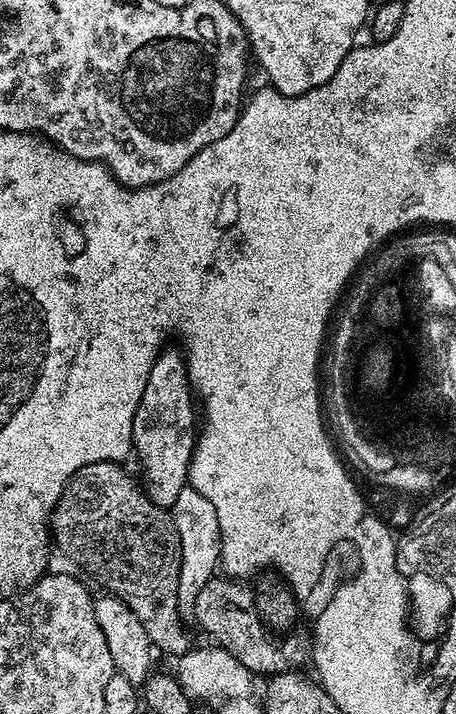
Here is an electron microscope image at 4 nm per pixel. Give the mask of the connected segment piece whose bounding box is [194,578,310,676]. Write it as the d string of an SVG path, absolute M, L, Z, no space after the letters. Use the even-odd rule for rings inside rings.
M213 578L202 588L198 600L194 604L196 611L195 623L208 636L213 636L215 643L225 648L242 666L246 666L253 674L264 672L265 675L275 675L278 672L300 670L310 660L310 640L307 635L296 636L288 634L283 637L284 648L280 648L279 639L274 638L263 624L256 609L256 597L253 589L243 588L241 581L236 578Z

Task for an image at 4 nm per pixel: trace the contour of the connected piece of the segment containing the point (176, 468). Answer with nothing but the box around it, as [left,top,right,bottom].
[132,347,198,510]

